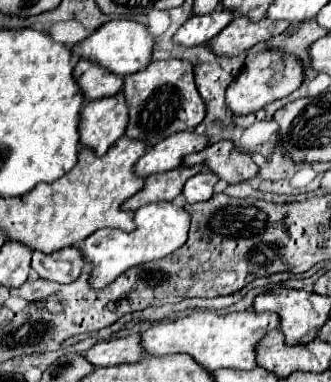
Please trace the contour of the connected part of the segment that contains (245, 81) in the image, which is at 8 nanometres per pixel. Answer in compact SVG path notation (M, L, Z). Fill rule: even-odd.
M260 51L258 55L248 55L240 77L236 77L236 81L232 81L226 89L226 105L234 115L254 113L258 109L264 109L268 103L290 95L294 89L300 87L302 79L302 67L290 55L278 51Z

